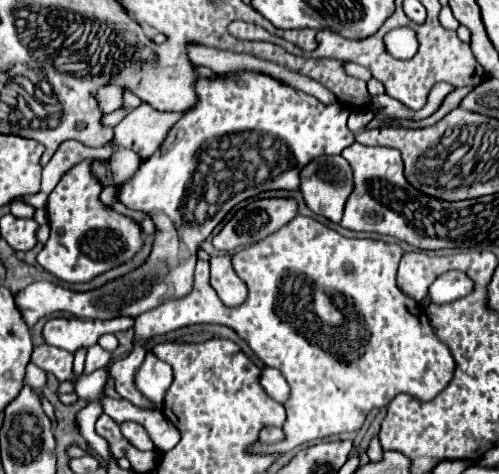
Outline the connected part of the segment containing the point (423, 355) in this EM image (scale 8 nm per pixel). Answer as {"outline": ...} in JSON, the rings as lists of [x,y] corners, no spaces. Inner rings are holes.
{"outline":[[[297,216],[279,232],[232,257],[233,268],[249,288],[249,296],[241,306],[227,310],[209,284],[209,262],[199,260],[195,268],[195,286],[189,296],[181,300],[169,300],[135,320],[133,328],[137,340],[133,352],[125,360],[119,360],[115,366],[111,366],[115,390],[121,398],[133,402],[135,406],[145,410],[161,410],[161,405],[153,404],[141,396],[135,386],[135,374],[145,360],[139,358],[139,354],[145,354],[143,342],[151,336],[167,334],[191,324],[225,324],[251,346],[265,366],[277,368],[291,388],[289,398],[283,404],[287,412],[283,424],[285,438],[277,444],[257,442],[249,448],[251,454],[283,455],[294,452],[299,444],[311,440],[323,440],[341,432],[357,432],[373,408],[387,406],[401,392],[417,400],[433,400],[451,382],[455,360],[449,348],[435,336],[429,318],[421,316],[419,304],[397,288],[395,276],[401,256],[403,250],[397,244],[367,238],[345,238],[313,218]]]}

